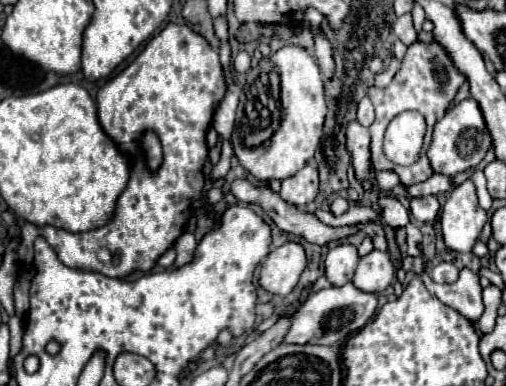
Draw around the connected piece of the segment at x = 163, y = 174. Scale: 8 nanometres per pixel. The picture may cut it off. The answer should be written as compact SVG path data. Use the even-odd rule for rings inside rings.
M167 24L147 42L143 52L121 74L107 80L97 92L99 122L103 130L123 152L135 156L129 184L117 200L113 220L83 234L67 234L63 228L55 226L37 228L33 224L25 224L21 230L25 244L21 242L19 246L19 260L31 264L33 254L23 252L33 252L33 240L39 234L45 234L47 242L51 242L65 266L95 270L111 278L125 278L137 270L149 272L157 258L183 234L183 224L187 224L191 216L191 202L201 198L205 182L201 170L209 154L205 134L211 126L215 106L225 96L225 88L219 52L187 24ZM145 130L153 130L159 136L165 154L165 160L155 174L145 168L137 144ZM27 226L29 236L25 234ZM101 248L109 250L109 262L101 262L97 258Z

